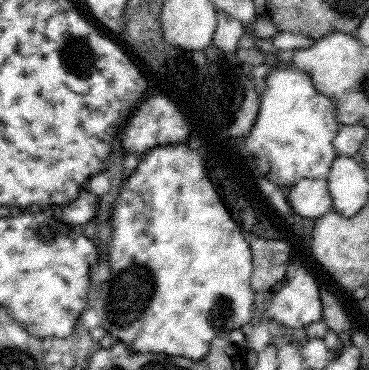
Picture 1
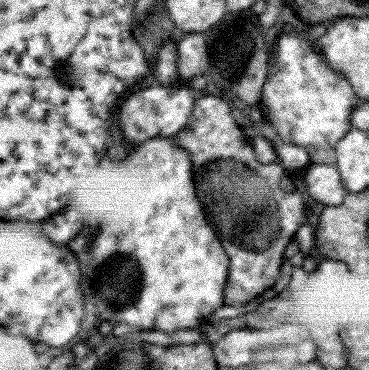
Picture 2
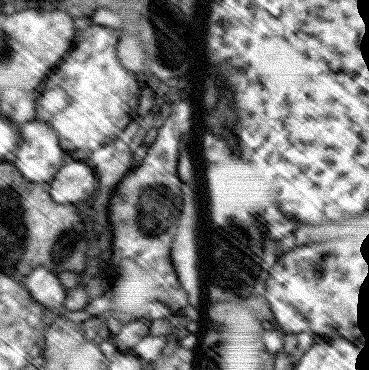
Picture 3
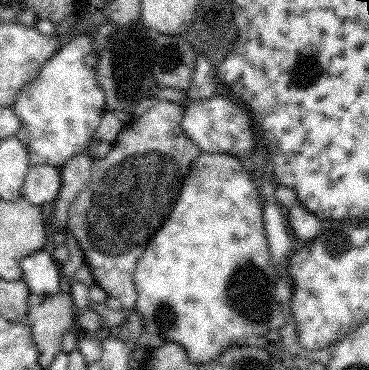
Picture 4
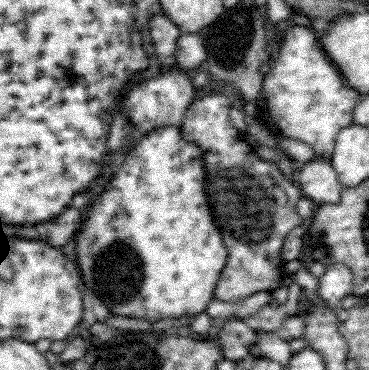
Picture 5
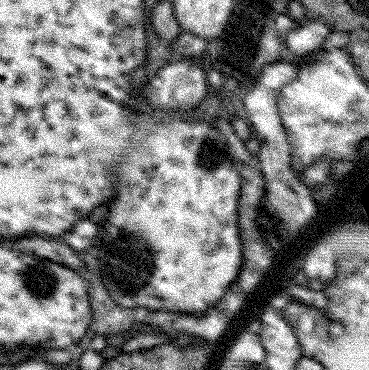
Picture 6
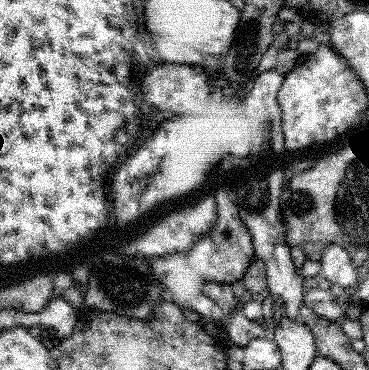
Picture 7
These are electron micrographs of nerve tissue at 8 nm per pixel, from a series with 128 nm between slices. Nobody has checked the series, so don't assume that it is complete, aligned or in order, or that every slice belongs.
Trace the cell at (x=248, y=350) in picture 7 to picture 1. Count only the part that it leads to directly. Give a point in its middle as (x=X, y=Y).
(x=291, y=366)

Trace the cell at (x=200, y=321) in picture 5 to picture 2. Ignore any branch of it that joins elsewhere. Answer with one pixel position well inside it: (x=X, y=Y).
(x=225, y=312)

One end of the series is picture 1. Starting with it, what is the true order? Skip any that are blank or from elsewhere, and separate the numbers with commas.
1, 4, 2, 5, 3, 6, 7

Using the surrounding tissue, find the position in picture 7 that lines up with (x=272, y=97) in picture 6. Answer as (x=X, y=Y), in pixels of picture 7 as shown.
(x=268, y=106)

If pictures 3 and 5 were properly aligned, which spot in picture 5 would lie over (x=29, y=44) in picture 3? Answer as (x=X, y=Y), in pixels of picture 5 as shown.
(x=366, y=41)

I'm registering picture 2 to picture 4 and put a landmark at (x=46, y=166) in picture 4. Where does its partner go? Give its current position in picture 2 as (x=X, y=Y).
(x=322, y=166)

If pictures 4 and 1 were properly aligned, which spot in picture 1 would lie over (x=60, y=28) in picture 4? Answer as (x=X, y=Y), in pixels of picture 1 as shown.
(x=294, y=40)

